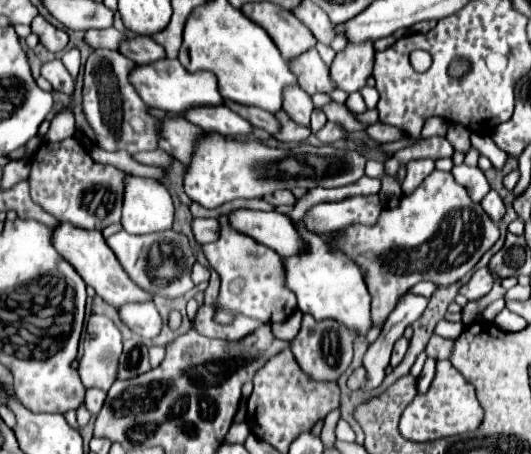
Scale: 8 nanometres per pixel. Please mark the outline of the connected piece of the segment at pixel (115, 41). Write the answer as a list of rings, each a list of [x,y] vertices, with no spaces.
[[[105,28],[105,30],[87,30],[83,40],[91,48],[111,48],[111,50],[117,50],[119,42],[125,40],[125,36],[119,30],[115,30],[115,28]]]

